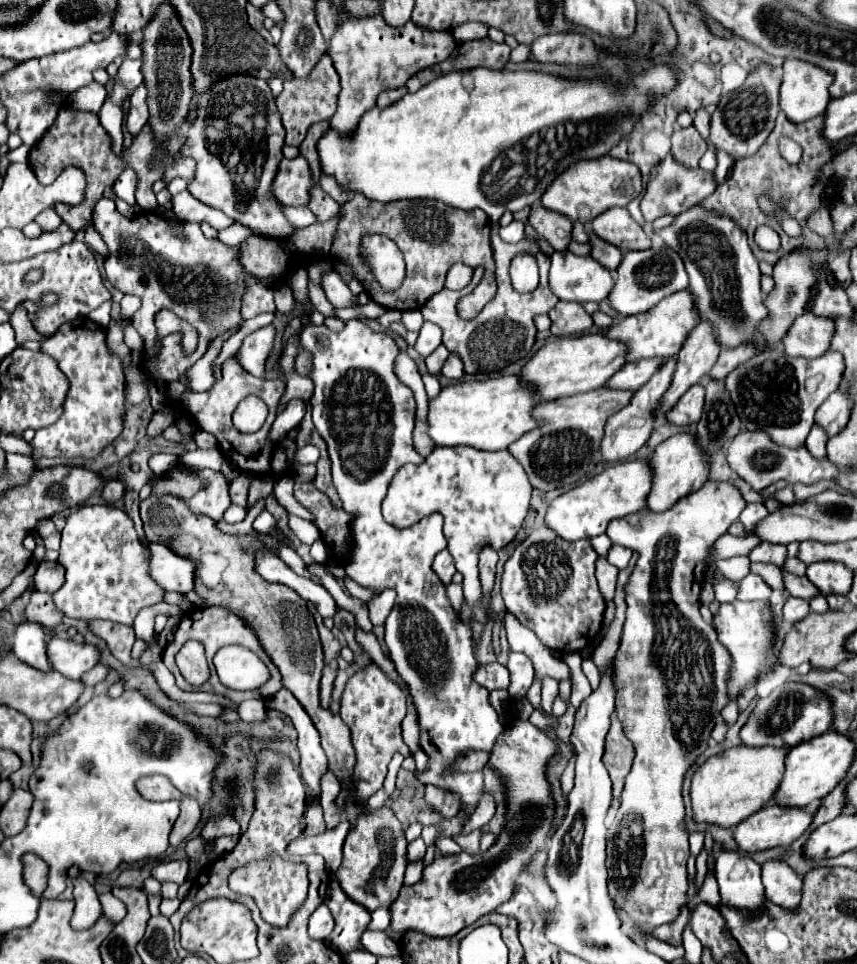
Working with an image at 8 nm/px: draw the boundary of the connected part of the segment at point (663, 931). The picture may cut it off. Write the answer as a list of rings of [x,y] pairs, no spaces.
[[[682,906],[680,914],[678,914],[678,920],[654,928],[652,936],[658,938],[658,940],[662,940],[662,942],[668,942],[672,946],[680,946],[682,944],[682,932],[684,932],[686,920],[688,920],[688,906]]]

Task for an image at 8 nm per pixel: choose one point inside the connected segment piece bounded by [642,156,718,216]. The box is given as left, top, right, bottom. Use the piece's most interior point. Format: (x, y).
(678, 188)

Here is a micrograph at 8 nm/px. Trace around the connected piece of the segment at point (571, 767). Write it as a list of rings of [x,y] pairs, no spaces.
[[[572,746],[572,749],[573,749],[573,756],[569,760],[568,765],[565,768],[565,770],[560,778],[561,789],[562,789],[564,797],[567,801],[567,806],[568,806],[568,794],[574,786],[575,762],[576,762],[576,756],[577,756],[577,753],[576,753],[575,749],[573,748],[573,746]]]

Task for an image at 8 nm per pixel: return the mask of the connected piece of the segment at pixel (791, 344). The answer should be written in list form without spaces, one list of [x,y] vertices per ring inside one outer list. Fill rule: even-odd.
[[[806,312],[794,322],[794,328],[790,328],[790,336],[784,340],[784,350],[794,358],[818,358],[830,348],[834,332],[836,324],[830,316]]]

